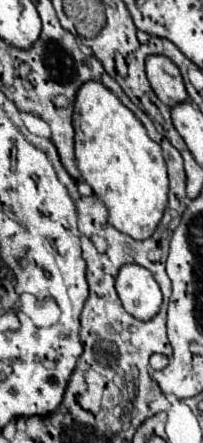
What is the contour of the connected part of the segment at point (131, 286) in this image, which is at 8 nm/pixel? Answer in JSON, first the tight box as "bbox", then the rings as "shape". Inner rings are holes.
{"bbox":[116,264,162,320],"shape":[[[126,264],[116,278],[116,292],[128,314],[138,320],[152,320],[162,306],[162,292],[154,276],[138,266]]]}

